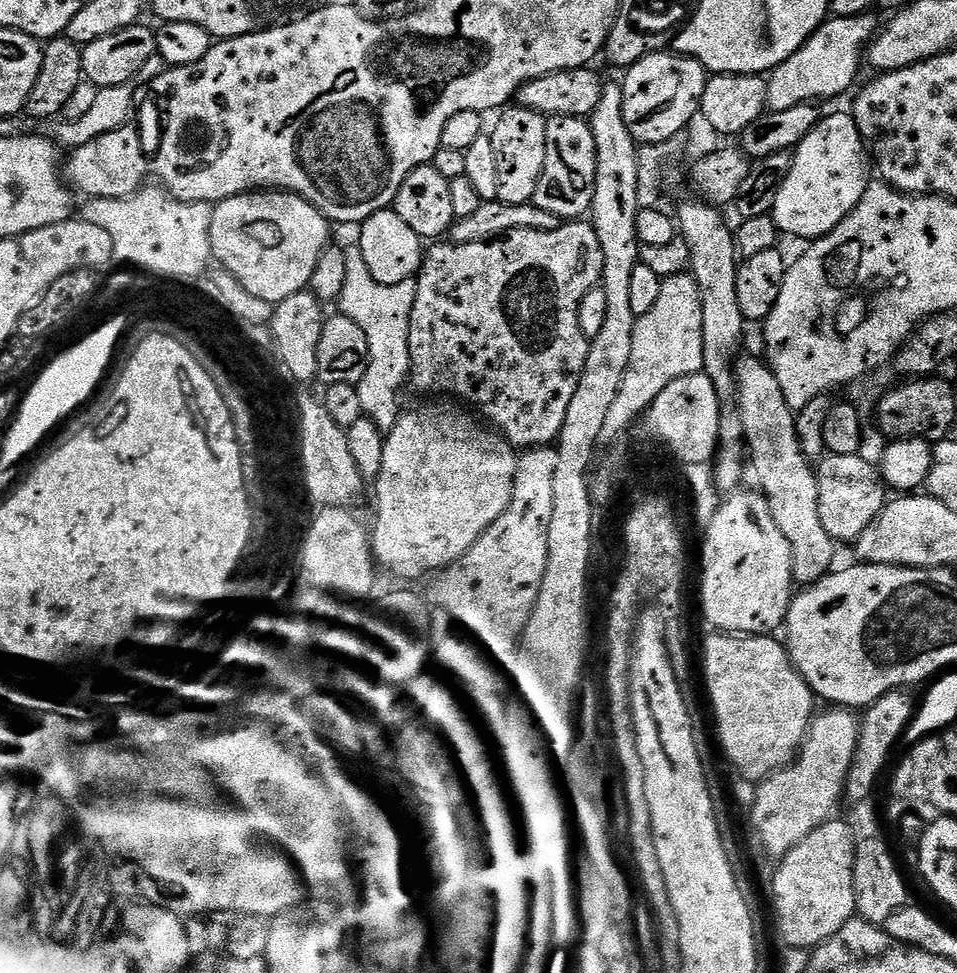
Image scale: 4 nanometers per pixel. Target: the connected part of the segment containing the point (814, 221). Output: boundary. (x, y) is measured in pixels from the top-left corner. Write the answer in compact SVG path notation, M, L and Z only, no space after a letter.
M847 111L825 115L814 130L806 134L804 141L796 145L790 174L786 174L786 182L782 182L782 190L778 190L778 198L770 213L772 221L785 237L801 236L804 242L811 242L825 236L852 213L858 202L862 202L862 194L866 194L870 183L868 168L870 172L870 152L860 136L855 118Z

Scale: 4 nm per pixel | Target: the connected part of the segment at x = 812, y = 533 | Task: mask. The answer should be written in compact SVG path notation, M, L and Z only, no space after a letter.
M743 356L735 361L736 387L750 468L756 471L759 491L764 493L774 522L778 522L778 530L782 530L786 542L790 542L793 581L800 586L816 584L833 571L838 548L837 541L826 534L822 514L818 512L817 469L798 442L794 410L786 402L771 367L761 357L760 361L756 356Z

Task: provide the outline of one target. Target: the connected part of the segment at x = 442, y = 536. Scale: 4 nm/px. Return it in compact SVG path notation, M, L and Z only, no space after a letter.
M456 402L448 403L452 404L428 404L425 408L418 409L417 412L405 411L396 421L396 425L392 427L392 431L387 433L382 454L382 470L374 481L376 525L371 525L370 528L372 554L377 565L384 567L385 564L386 567L393 568L396 572L432 572L435 568L443 570L458 558L462 558L462 554L466 554L466 550L470 550L470 546L474 546L474 542L478 542L480 535L501 516L510 502L516 481L517 449L513 448L499 432L481 423L467 407Z

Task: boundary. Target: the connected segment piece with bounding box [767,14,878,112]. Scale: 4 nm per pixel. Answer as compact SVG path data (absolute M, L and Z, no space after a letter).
M872 14L838 16L825 20L794 55L772 69L767 77L768 108L773 112L781 112L790 110L790 106L832 100L842 95L855 82L866 49L877 31L878 23Z

